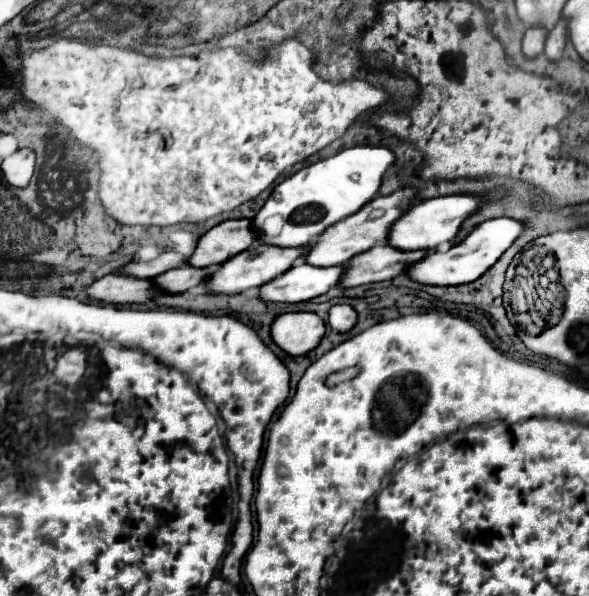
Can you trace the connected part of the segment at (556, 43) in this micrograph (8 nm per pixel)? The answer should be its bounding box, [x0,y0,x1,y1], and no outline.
[544,17,568,61]

